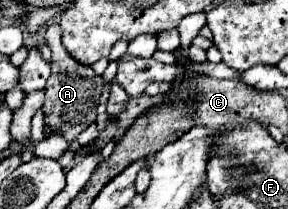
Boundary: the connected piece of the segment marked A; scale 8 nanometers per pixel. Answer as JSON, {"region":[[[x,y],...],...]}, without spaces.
{"region":[[[47,24],[45,26],[45,42],[53,52],[51,58],[51,76],[45,86],[45,124],[51,132],[63,132],[71,142],[77,140],[77,134],[91,122],[95,122],[97,116],[97,104],[99,94],[105,86],[101,76],[97,76],[91,66],[77,64],[63,48],[61,44],[61,26],[59,24]]]}

